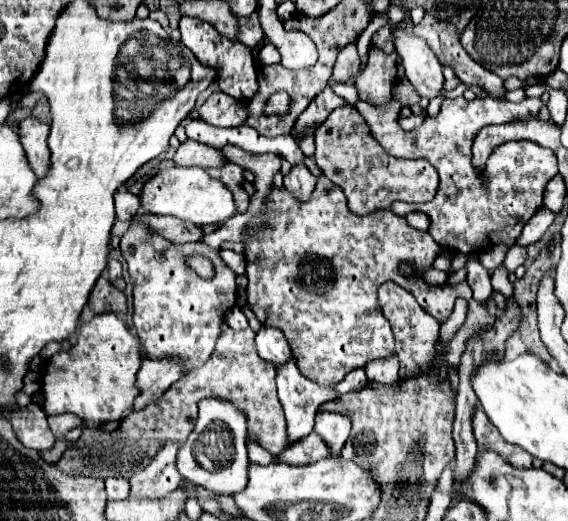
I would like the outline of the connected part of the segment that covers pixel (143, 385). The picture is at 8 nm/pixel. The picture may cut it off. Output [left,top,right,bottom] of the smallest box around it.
[132,360,184,410]

